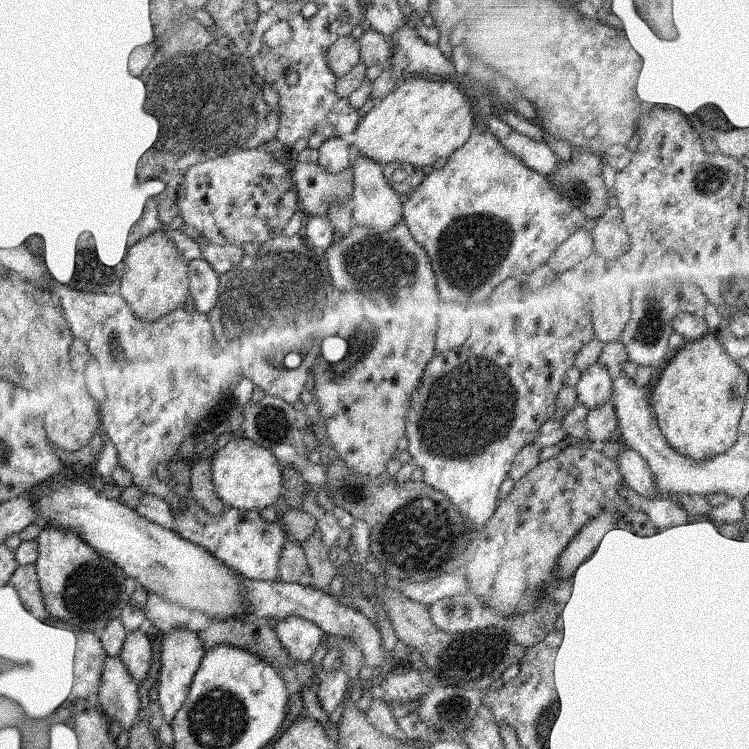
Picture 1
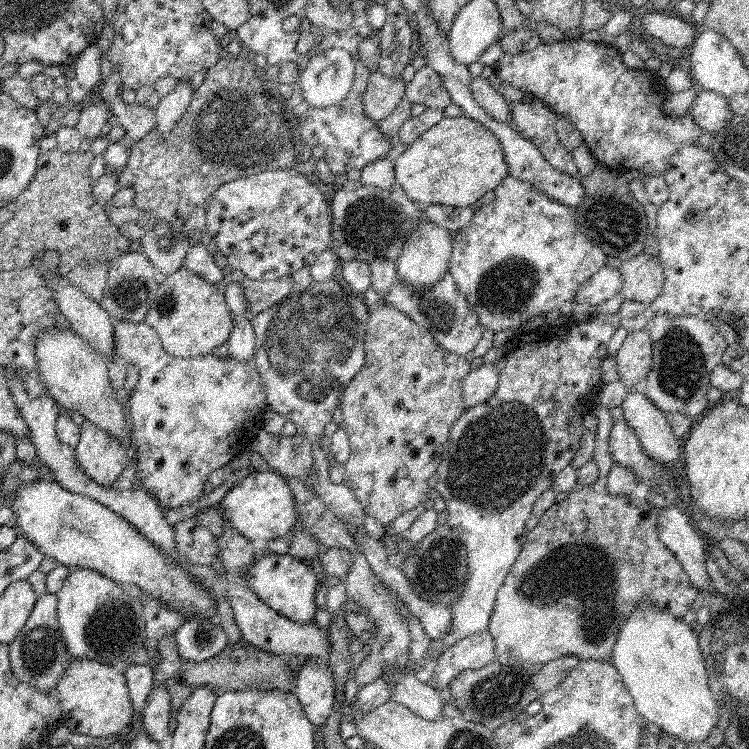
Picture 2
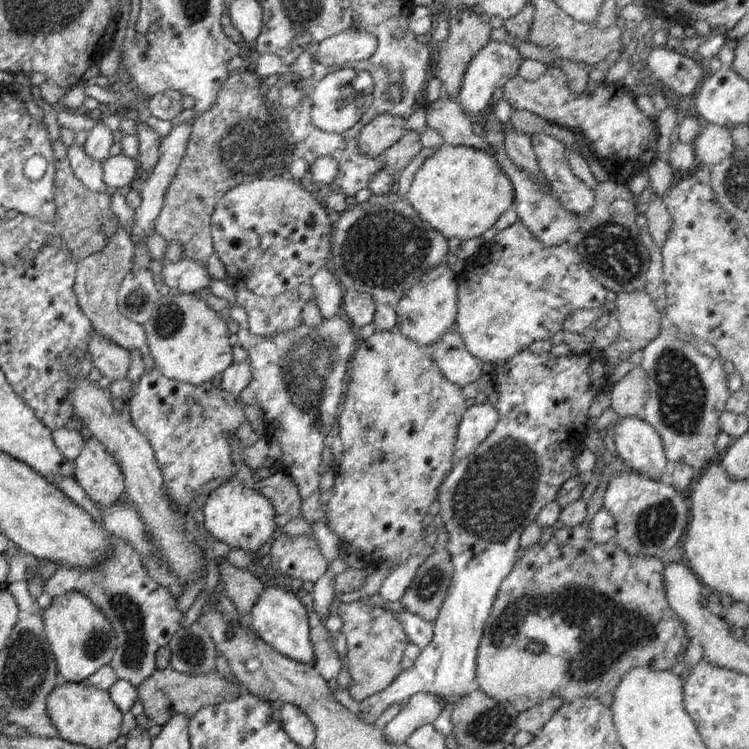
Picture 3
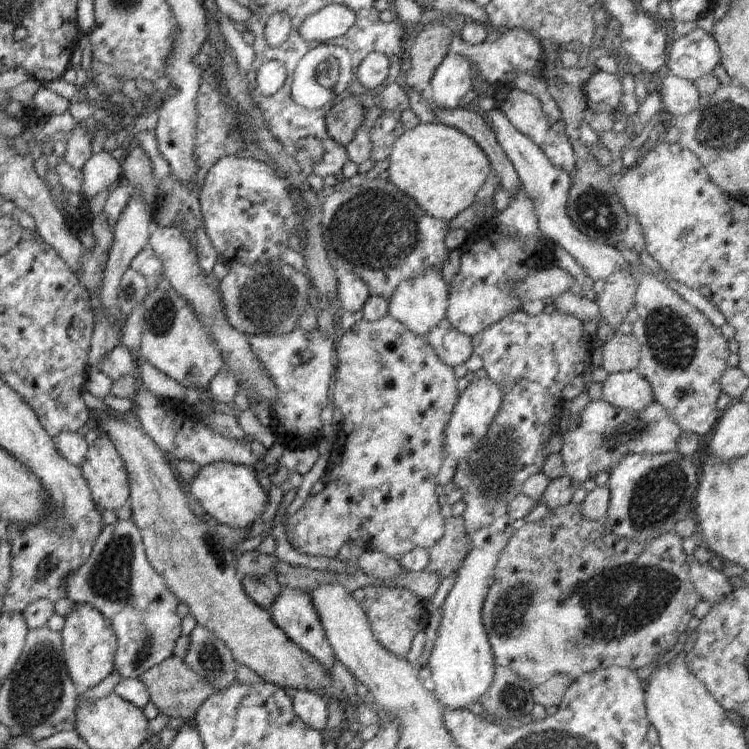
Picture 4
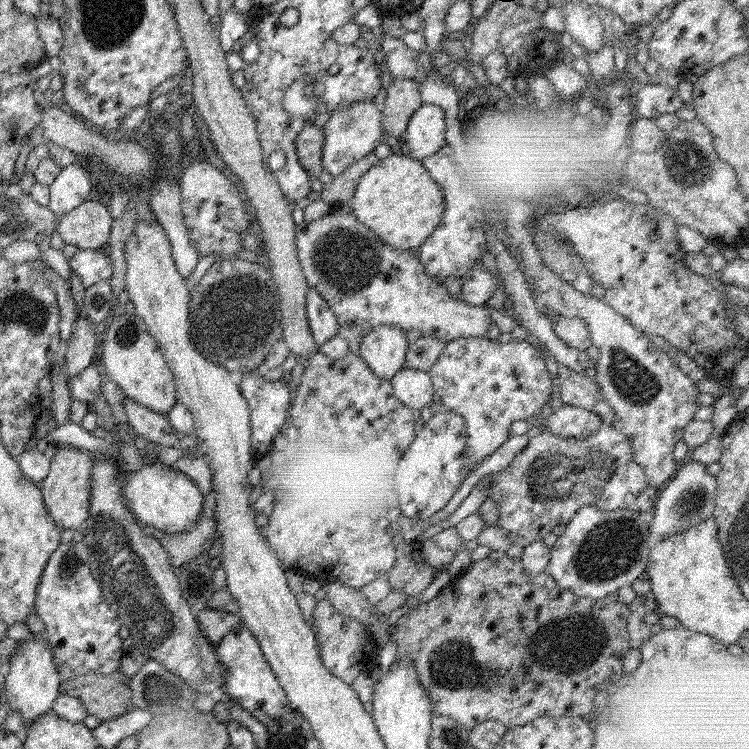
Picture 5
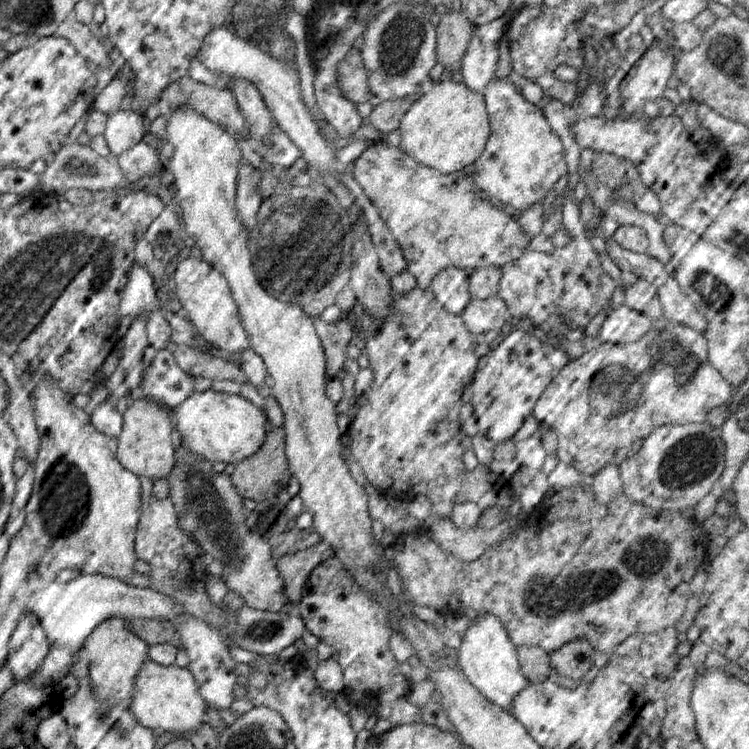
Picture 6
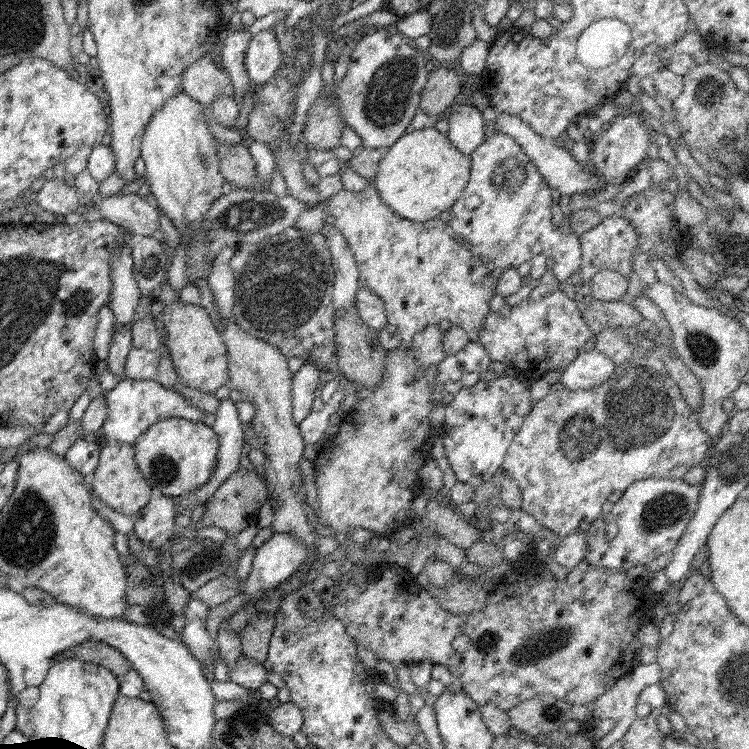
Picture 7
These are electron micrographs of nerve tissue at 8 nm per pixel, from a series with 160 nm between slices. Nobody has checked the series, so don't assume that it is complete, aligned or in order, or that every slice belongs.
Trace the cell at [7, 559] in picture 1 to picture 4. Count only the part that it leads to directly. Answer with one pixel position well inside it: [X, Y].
[3, 645]

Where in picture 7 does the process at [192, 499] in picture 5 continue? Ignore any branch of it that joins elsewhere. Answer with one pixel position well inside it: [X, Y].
[177, 457]

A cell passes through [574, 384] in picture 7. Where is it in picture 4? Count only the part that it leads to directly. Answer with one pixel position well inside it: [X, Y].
[628, 390]

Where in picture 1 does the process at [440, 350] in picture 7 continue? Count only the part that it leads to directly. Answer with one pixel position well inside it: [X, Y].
[377, 205]

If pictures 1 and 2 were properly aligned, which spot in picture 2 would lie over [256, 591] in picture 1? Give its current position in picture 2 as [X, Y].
[277, 623]

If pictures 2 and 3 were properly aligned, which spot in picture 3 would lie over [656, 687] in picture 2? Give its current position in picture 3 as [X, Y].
[640, 725]

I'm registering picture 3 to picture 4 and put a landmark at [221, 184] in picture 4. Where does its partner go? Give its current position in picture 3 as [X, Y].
[234, 198]

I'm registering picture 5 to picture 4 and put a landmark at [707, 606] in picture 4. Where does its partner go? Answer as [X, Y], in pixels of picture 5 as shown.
[652, 653]

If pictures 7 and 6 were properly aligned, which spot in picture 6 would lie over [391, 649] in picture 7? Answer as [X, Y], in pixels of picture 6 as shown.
[428, 607]

